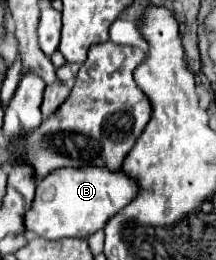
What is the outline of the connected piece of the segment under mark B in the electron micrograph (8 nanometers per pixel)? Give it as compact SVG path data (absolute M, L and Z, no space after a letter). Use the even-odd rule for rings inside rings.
M99 165L55 169L37 185L31 211L25 215L25 227L43 239L63 237L89 237L105 227L105 223L127 207L139 195L137 179L129 177L123 169L111 171Z

